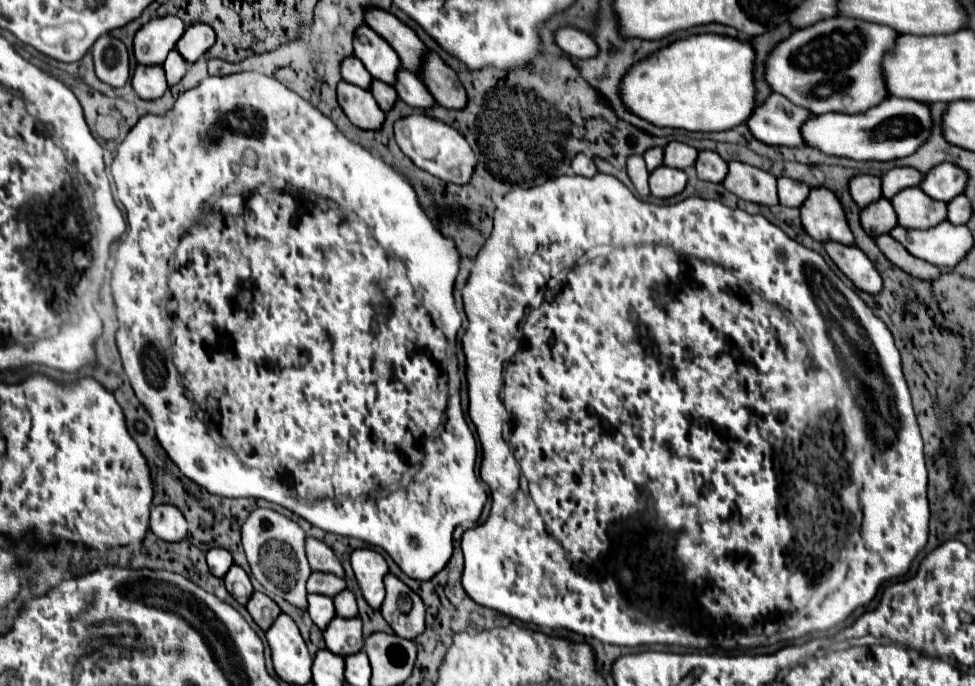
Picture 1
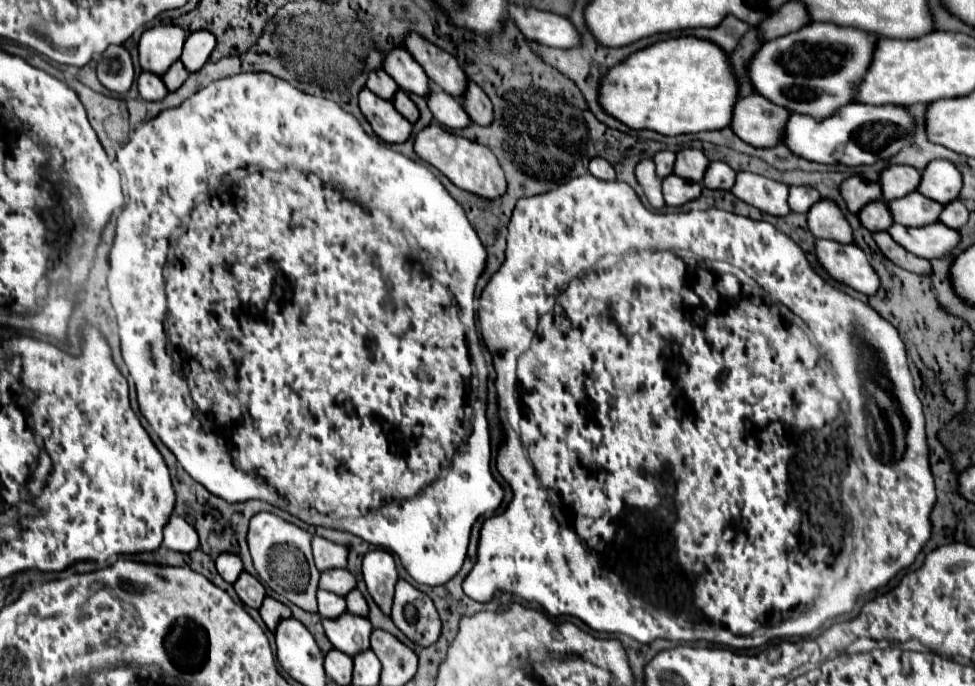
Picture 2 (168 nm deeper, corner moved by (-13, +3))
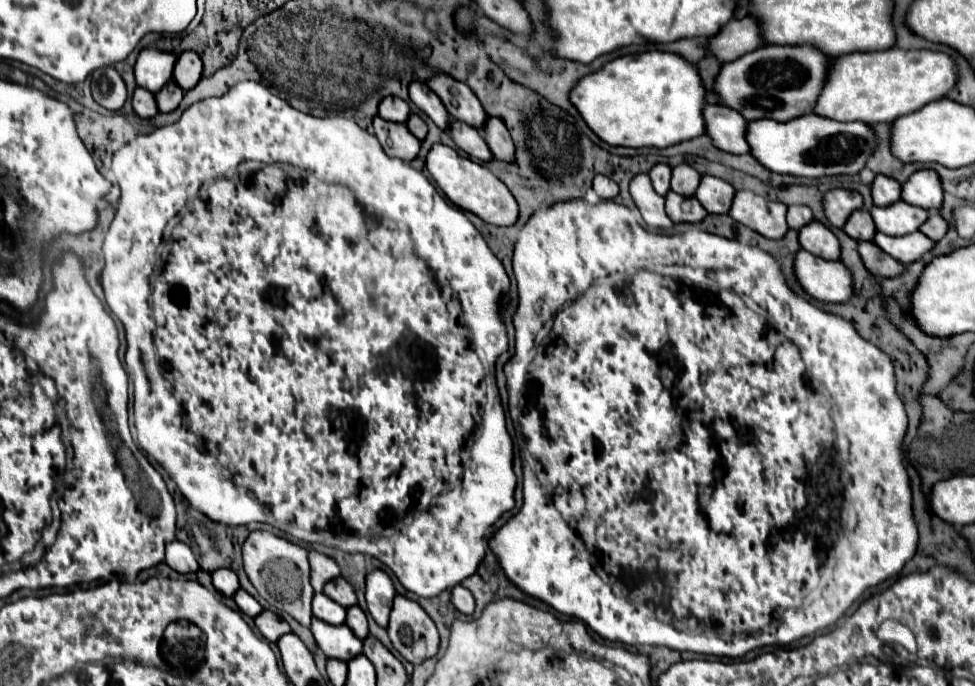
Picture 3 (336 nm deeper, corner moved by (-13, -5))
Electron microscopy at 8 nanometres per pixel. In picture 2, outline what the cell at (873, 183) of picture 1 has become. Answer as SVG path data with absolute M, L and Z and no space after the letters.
M858 175L844 179L840 185L840 193L842 193L842 199L844 199L850 213L858 213L864 205L882 199L880 185L864 181Z

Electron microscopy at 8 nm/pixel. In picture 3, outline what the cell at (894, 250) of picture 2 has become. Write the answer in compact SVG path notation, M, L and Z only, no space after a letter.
M860 241L858 245L858 253L866 265L866 269L876 275L876 277L898 277L904 273L904 265L898 263L896 259L888 257L888 253L884 253L878 245L874 245L872 241Z

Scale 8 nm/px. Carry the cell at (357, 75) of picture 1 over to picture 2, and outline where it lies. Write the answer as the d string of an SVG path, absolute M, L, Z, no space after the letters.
M382 69L376 71L376 73L370 73L366 87L368 87L374 95L378 95L380 99L386 99L386 101L392 101L394 95L396 95L396 91L398 91L396 81L394 81L386 71L382 71Z

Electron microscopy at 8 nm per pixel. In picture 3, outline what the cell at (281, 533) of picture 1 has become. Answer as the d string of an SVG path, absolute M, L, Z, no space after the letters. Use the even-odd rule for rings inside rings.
M252 531L242 545L244 553L244 569L248 579L256 587L256 591L276 609L290 613L298 623L310 627L312 621L312 597L314 589L310 585L310 565L308 565L308 551L284 537L278 537L270 531ZM272 561L280 561L280 569L272 569Z

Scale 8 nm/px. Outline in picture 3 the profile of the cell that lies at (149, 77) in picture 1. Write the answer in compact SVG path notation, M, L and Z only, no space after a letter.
M136 87L134 97L132 97L132 107L134 107L136 115L140 115L142 119L152 119L158 113L154 95L148 93L148 89L144 89L144 87Z

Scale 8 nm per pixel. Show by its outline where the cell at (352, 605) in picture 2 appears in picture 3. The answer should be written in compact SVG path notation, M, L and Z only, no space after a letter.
M352 605L346 609L346 625L356 633L356 637L364 639L368 635L368 621L364 611L358 605Z

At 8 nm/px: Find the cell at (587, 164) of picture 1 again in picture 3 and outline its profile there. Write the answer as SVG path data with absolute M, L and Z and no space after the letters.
M596 175L592 189L598 193L600 199L614 199L618 195L618 185L612 179L608 179L606 175Z

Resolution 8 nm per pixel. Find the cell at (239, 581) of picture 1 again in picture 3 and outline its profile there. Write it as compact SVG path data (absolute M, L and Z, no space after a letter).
M238 589L238 591L236 591L234 601L236 601L236 605L240 607L240 611L246 613L248 617L256 617L256 615L262 613L262 605L260 605L248 591L244 591L244 589Z

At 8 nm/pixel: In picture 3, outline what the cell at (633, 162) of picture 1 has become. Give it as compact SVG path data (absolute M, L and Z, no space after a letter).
M638 173L630 181L630 193L632 193L632 199L634 199L636 207L640 209L644 221L648 223L648 227L652 227L652 229L672 227L672 221L664 211L664 197L656 195L656 191L652 189L650 177L646 173Z

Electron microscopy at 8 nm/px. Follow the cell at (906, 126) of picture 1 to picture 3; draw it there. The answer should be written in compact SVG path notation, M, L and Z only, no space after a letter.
M816 113L804 115L786 123L780 121L752 121L748 125L748 143L752 155L774 173L788 173L796 177L824 177L824 175L856 175L866 167L866 161L876 151L878 139L872 125L864 121L834 121Z

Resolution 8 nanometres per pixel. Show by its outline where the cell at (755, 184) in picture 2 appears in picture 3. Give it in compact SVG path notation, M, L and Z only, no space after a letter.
M736 191L732 199L732 213L728 215L770 239L780 239L788 231L786 205L768 201L752 191Z

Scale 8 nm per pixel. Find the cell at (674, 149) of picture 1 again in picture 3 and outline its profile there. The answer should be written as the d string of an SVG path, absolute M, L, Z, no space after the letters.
M680 163L672 169L672 191L676 191L678 195L684 195L684 197L692 197L700 185L700 173L690 167L688 163Z

